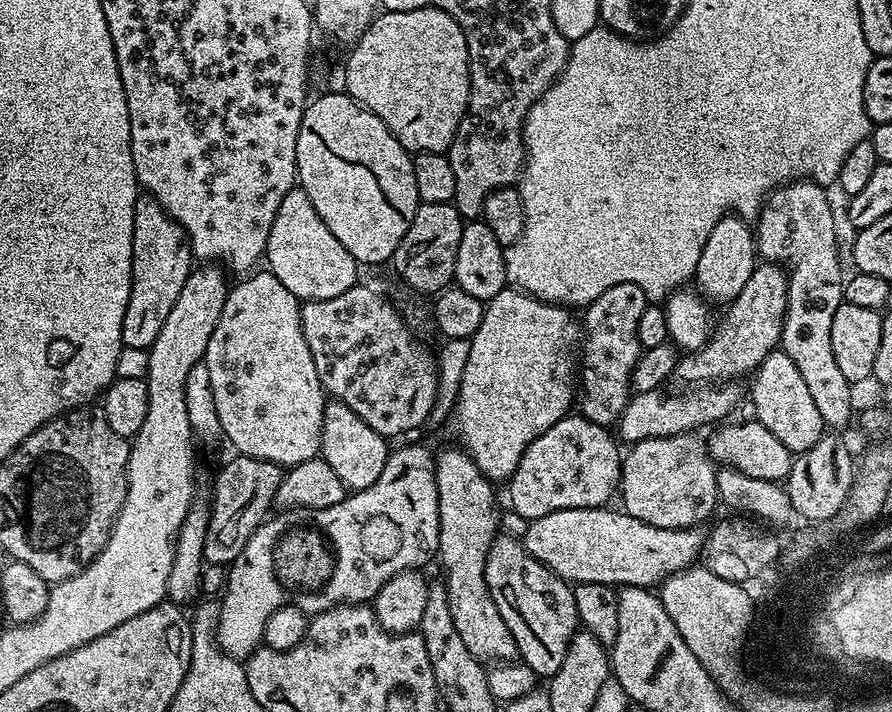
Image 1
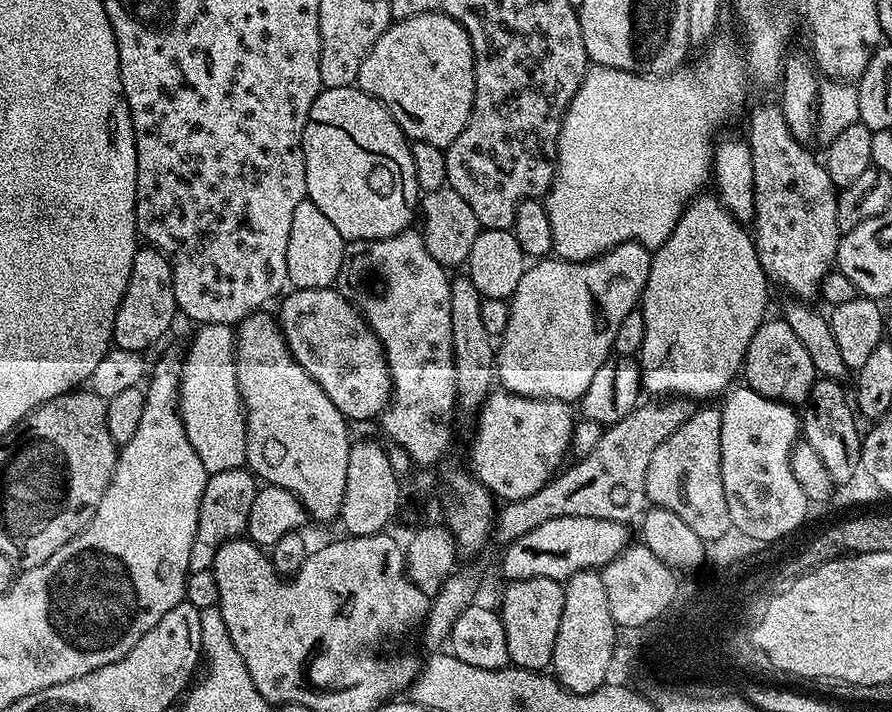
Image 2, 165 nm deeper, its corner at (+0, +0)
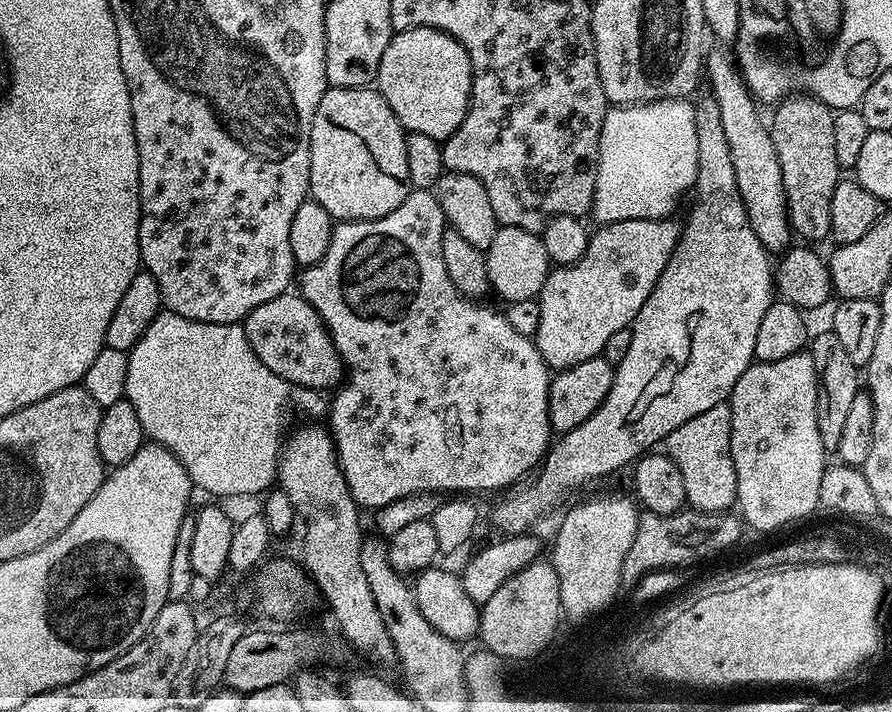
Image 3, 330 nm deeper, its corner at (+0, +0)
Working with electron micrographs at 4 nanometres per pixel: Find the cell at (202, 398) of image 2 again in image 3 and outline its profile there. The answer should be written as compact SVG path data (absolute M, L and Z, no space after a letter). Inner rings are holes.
M161 310L128 353L124 399L134 406L145 437L170 450L170 454L182 462L193 485L199 491L201 488L209 492L212 498L259 497L267 493L278 480L276 467L280 465L280 450L289 427L288 415L295 408L314 407L320 396L319 391L298 388L286 382L286 378L278 378L274 370L269 370L262 358L254 354L254 346L250 346L246 338L243 323L194 322Z

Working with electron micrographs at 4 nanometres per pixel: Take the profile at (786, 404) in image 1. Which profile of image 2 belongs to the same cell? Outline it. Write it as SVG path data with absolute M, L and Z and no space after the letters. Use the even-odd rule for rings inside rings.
M783 318L765 319L764 323L758 326L754 338L750 338L750 346L746 350L742 369L743 383L766 398L800 406L807 401L817 379L818 373L814 362L810 362L810 350L802 346L798 334L790 330L790 326Z

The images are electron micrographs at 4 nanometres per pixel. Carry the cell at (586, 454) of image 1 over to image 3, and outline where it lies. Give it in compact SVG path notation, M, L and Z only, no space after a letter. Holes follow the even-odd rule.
M417 188L408 193L406 202L402 202L398 210L390 210L386 218L337 223L332 229L330 246L320 263L307 265L301 271L304 273L301 276L299 273L298 276L299 295L303 296L306 302L310 302L314 310L318 310L346 369L346 379L335 389L336 397L332 400L332 409L328 412L326 424L332 433L332 441L336 443L336 457L350 486L350 494L364 510L375 510L400 498L423 492L472 494L468 492L492 492L495 488L511 489L529 475L527 472L532 467L533 471L543 461L554 436L548 417L548 363L536 349L535 339L518 334L518 330L510 326L503 311L495 312L494 309L487 308L487 303L470 300L456 289L454 282L450 280L450 274L446 272L446 262L442 262L445 227L444 215L436 201L435 191Z

